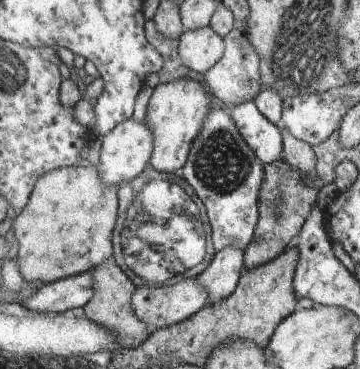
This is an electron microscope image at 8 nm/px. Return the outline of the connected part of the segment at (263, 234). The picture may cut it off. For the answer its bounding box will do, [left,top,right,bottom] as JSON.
[244,157,322,269]

